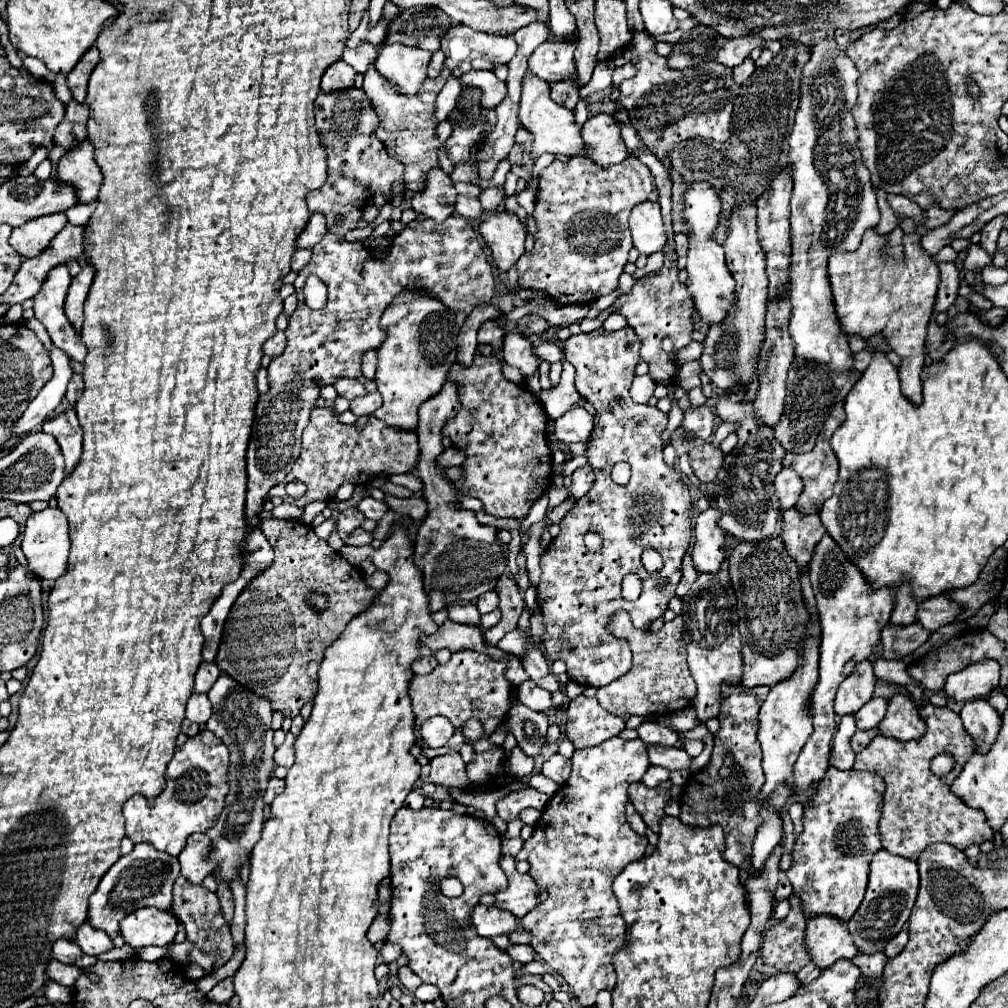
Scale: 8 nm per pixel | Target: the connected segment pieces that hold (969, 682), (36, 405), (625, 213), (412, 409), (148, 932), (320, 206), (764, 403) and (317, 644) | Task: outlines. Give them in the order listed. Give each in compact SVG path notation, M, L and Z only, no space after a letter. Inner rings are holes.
M992 659L972 663L964 667L958 673L948 675L944 693L946 697L952 697L954 701L970 701L978 697L986 697L992 689L998 687L1000 677L1000 665Z
M56 347L50 351L50 359L52 359L52 367L54 367L52 379L42 387L38 397L28 403L28 409L22 413L20 421L16 423L16 429L14 429L16 437L12 437L12 441L8 441L8 445L4 445L4 449L14 447L22 435L26 435L28 431L42 425L58 409L60 401L64 399L68 381L74 375L72 367L70 367L70 359Z
M632 155L610 167L600 167L588 157L570 157L568 163L554 161L540 173L540 187L534 209L534 221L538 225L536 245L516 263L520 273L520 287L544 291L560 305L590 305L592 299L616 291L618 277L622 275L622 267L628 261L628 251L632 249L632 237L628 229L630 211L638 203L646 201L652 191L654 181L650 169Z
M406 289L406 293L400 293L394 305L386 309L380 323L388 333L386 341L376 351L376 385L384 403L374 411L374 417L390 427L416 431L418 407L432 395L440 393L446 373L456 359L456 335L460 327L456 325L454 313L450 317L450 311L440 305L440 301L418 289Z
M156 907L136 909L120 923L120 933L124 941L142 949L148 945L170 945L178 931L178 919L170 911L160 911Z
M350 87L330 93L320 91L314 113L320 143L328 153L328 179L320 189L308 193L306 203L310 213L324 213L330 233L344 235L346 231L356 229L362 209L376 193L382 193L384 199L390 199L394 185L404 185L404 165L398 163L388 153L384 143L374 135L380 121L362 89ZM336 215L344 215L344 225L334 225Z
M784 297L784 301L768 301L766 341L764 341L764 349L760 353L760 387L758 387L758 395L752 403L752 407L754 407L756 417L760 417L762 423L770 429L776 429L776 425L782 417L784 397L786 397L786 375L788 375L792 359L794 359L792 339L788 337L788 297Z
M264 519L260 521L260 529L272 545L276 557L274 563L262 573L258 573L234 601L226 619L220 651L216 655L216 665L244 687L268 697L274 711L282 711L288 717L296 717L300 713L300 707L312 701L316 695L318 665L324 657L326 647L330 647L332 641L340 637L354 613L364 611L370 605L376 591L364 585L358 567L354 567L352 575L352 565L342 559L340 553L334 551L326 541L318 539L310 525L304 525L296 519ZM310 593L324 593L328 597L326 611L320 613L314 611L312 605L308 605Z

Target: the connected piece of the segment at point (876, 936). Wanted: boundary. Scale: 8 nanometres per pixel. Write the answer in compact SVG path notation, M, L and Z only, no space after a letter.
M880 849L874 853L870 861L870 881L866 889L866 897L858 911L848 921L848 929L854 937L856 947L862 953L876 953L884 949L884 945L902 931L904 923L910 917L910 911L914 907L918 893L918 865L912 859L888 853L886 849Z

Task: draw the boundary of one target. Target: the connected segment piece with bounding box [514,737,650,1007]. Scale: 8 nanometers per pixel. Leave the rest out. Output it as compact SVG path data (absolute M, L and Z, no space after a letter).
M610 737L596 747L576 749L572 755L572 775L568 785L562 785L550 799L542 813L540 825L536 825L532 837L524 841L524 847L514 857L516 861L526 859L530 863L530 875L536 879L538 887L550 893L542 905L532 909L522 919L524 929L532 933L530 945L536 949L542 961L546 961L556 973L566 979L582 1007L594 1005L600 989L612 989L616 985L612 957L626 941L626 923L612 893L612 883L628 863L642 859L648 845L646 837L640 837L630 829L624 813L624 807L628 803L628 785L640 781L650 767L646 749L648 747L640 737L630 741Z

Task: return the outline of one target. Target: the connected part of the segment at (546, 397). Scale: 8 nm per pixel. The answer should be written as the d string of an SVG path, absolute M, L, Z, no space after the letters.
M564 360L562 366L560 385L542 393L542 403L544 403L546 414L551 420L558 419L571 406L578 401L582 401L582 395L576 393L576 389L574 389L575 369L573 365Z

